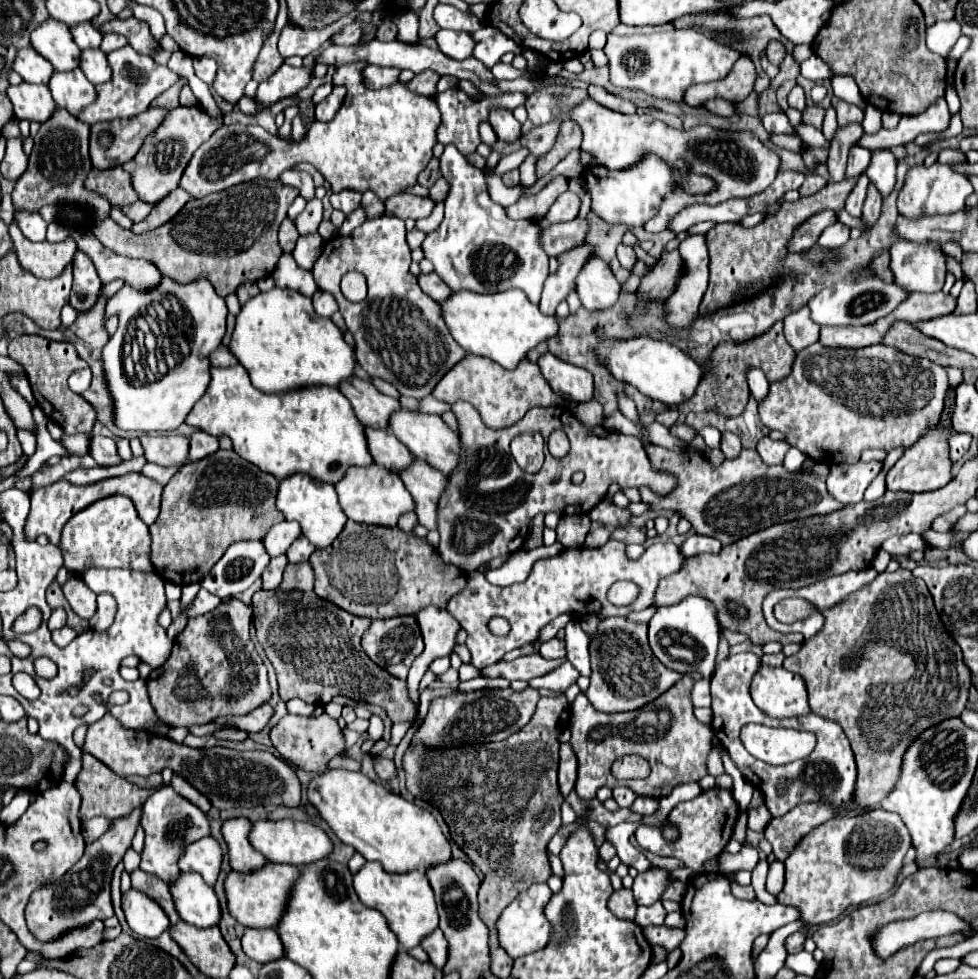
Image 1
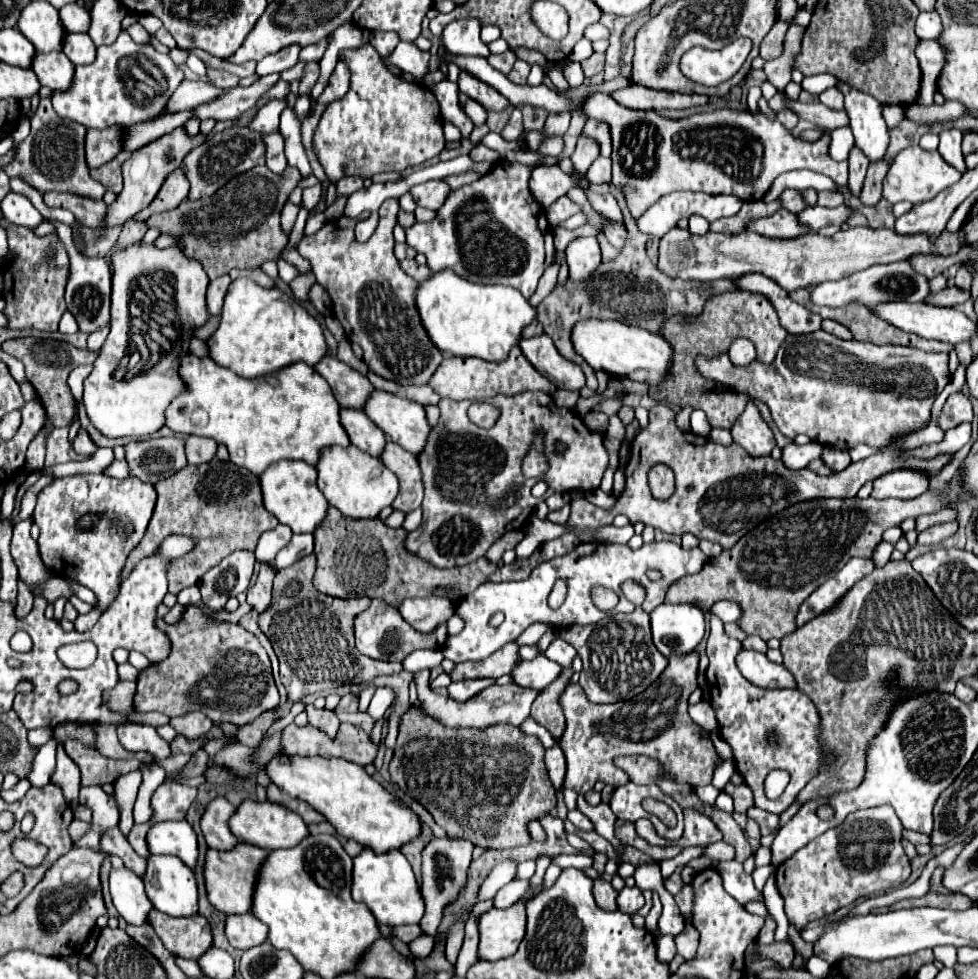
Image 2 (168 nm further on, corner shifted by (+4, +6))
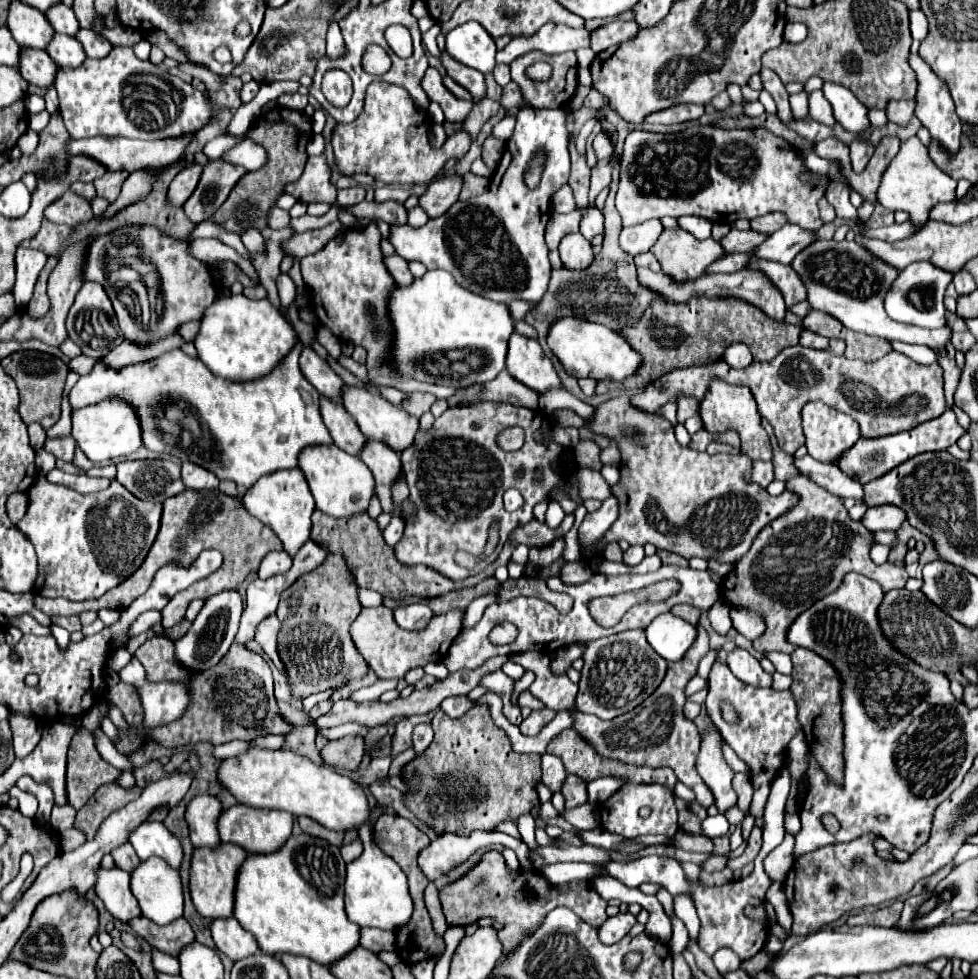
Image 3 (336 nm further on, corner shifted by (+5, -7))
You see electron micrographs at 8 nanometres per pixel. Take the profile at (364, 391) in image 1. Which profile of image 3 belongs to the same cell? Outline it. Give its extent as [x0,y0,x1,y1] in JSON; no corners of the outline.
[299,346,343,400]

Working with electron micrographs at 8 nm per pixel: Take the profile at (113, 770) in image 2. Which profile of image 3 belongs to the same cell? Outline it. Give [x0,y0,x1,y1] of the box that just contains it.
[59,716,119,810]

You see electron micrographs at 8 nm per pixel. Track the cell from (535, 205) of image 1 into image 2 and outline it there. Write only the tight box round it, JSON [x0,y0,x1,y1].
[572,137,598,189]

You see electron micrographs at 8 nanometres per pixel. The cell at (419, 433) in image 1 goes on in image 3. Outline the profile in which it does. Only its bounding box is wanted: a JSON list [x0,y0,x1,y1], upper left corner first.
[341,386,419,452]

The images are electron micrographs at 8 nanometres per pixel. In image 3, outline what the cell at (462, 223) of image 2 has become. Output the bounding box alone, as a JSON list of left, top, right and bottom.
[389,108,569,302]

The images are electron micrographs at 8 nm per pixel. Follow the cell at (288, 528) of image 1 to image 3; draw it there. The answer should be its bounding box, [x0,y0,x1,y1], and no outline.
[259,552,291,580]

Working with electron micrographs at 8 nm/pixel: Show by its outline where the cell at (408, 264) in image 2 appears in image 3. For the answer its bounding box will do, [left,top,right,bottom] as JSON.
[383,254,413,286]

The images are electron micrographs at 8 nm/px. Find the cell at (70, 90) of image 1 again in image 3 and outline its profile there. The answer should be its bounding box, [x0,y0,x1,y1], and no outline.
[19,48,57,88]

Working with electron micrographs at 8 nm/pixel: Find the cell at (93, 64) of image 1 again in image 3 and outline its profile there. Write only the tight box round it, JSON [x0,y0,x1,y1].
[45,34,85,66]

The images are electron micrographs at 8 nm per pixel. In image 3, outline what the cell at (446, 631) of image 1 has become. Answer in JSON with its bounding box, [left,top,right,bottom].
[393,604,433,630]

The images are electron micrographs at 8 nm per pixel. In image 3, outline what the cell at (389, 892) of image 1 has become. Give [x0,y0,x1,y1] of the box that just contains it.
[345,806,413,930]

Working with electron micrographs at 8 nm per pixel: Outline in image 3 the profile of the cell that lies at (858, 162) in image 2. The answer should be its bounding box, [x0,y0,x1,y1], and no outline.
[851,138,873,172]

